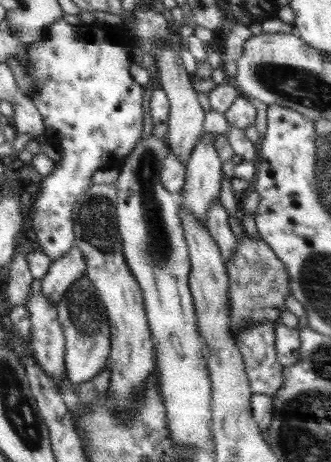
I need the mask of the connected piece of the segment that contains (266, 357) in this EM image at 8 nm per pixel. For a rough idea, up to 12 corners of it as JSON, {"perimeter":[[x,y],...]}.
{"perimeter":[[275,326],[239,329],[236,346],[251,392],[271,396],[283,385]]}

